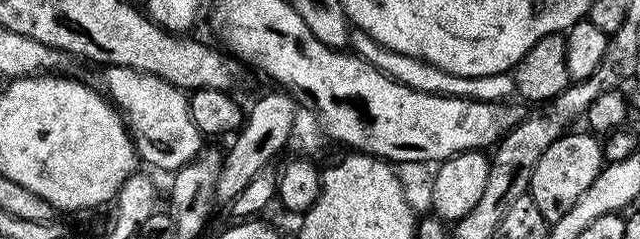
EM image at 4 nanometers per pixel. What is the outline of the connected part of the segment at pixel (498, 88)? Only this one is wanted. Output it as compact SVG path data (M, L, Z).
M352 28L349 33L349 45L358 56L365 58L371 65L375 65L383 73L394 77L403 85L413 87L417 91L426 93L444 93L447 97L468 97L474 101L497 101L500 103L508 100L507 96L515 93L515 78L511 73L498 73L497 75L481 75L480 77L462 77L441 71L437 66L430 65L427 61L418 61L416 57L401 55L381 43L377 43L365 31Z

